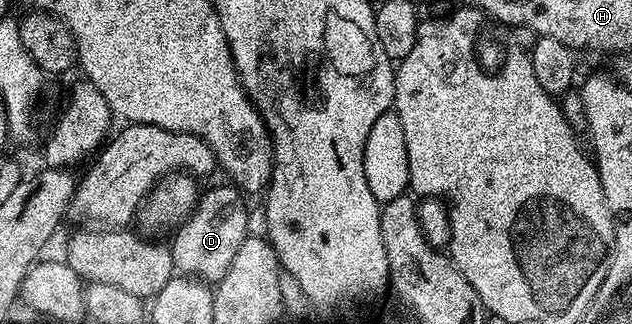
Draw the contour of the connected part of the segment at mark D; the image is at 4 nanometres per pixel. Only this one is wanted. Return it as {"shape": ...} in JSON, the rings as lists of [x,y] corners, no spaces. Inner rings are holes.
{"shape":[[[233,184],[214,186],[201,191],[198,203],[185,222],[173,231],[174,242],[169,243],[175,271],[179,275],[198,279],[199,282],[216,284],[232,268],[232,259],[240,244],[251,233],[250,214],[246,211],[247,199],[243,191]]]}

